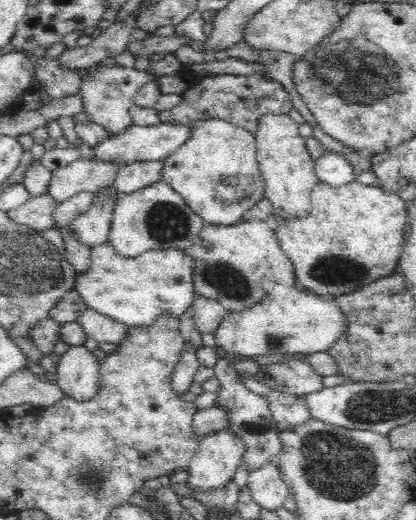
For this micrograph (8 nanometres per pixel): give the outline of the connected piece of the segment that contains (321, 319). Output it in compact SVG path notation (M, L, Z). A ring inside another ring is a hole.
M274 287L260 303L240 312L230 312L214 333L217 347L228 354L252 358L268 354L313 354L328 352L347 331L346 317L333 296L304 295L294 287Z

